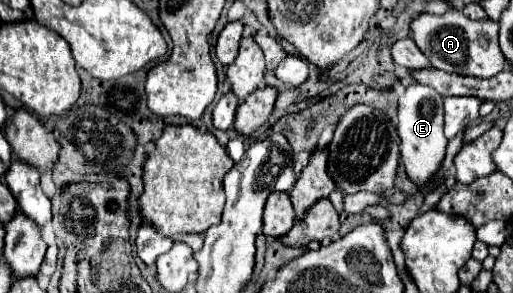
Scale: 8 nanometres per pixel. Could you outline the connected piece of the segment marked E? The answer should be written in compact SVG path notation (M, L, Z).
M409 85L405 93L399 97L399 137L401 137L401 161L405 163L405 171L413 183L417 183L423 191L431 177L439 171L441 161L445 157L447 139L443 135L443 97L425 85Z

